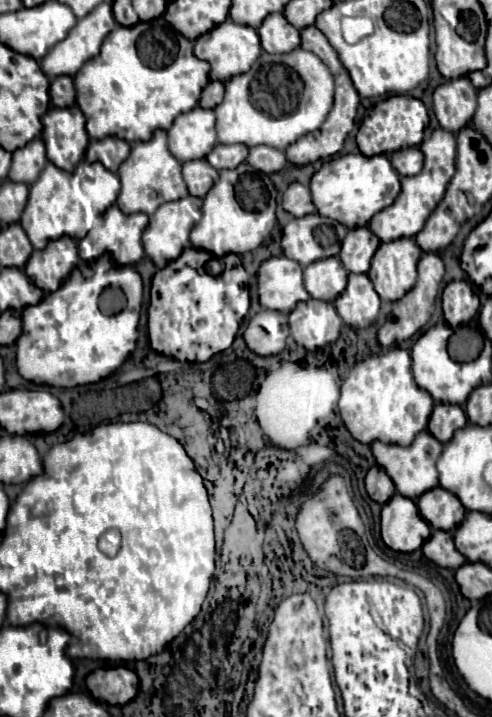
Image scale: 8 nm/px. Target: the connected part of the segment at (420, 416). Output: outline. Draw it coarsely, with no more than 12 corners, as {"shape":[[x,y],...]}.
{"shape":[[410,352],[366,358],[338,408],[358,442],[408,446],[434,400]]}

